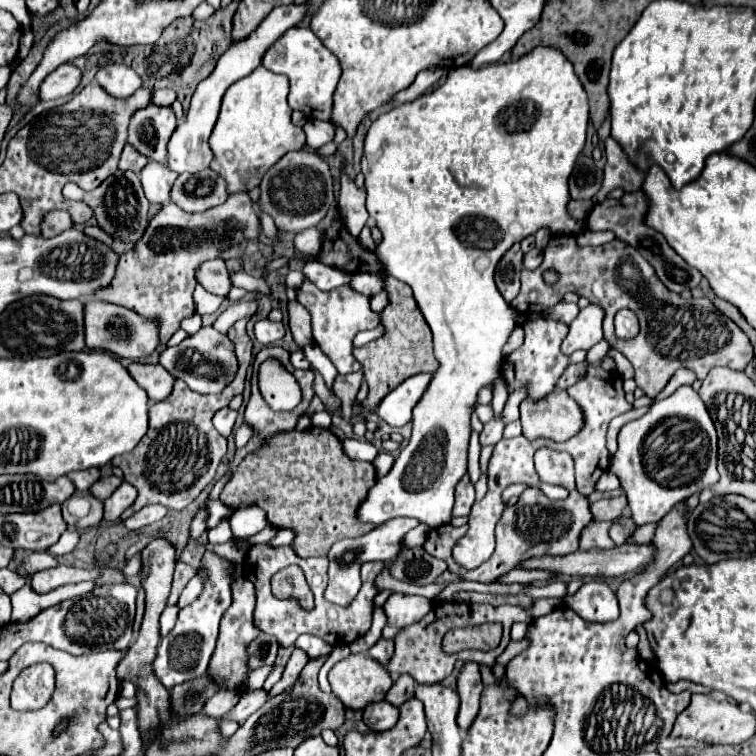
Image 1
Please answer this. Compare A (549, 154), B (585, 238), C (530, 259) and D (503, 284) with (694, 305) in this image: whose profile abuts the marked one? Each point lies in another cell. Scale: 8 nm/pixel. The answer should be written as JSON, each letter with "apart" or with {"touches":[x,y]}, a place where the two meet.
{"A":{"touches":[564,234]},"B":{"touches":[591,245]},"C":{"touches":[537,266]},"D":{"touches":[519,286]}}

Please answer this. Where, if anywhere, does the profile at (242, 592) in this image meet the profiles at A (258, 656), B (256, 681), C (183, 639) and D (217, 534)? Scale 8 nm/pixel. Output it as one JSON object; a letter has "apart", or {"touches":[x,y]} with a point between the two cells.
{"A":{"touches":[247,654]},"B":{"touches":[244,679]},"C":{"touches":[219,624]},"D":"apart"}

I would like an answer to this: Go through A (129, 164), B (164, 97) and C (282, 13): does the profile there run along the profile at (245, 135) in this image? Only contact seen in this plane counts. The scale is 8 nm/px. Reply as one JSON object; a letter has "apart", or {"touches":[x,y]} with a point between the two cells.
{"A":"apart","B":"apart","C":{"touches":[219,112]}}

